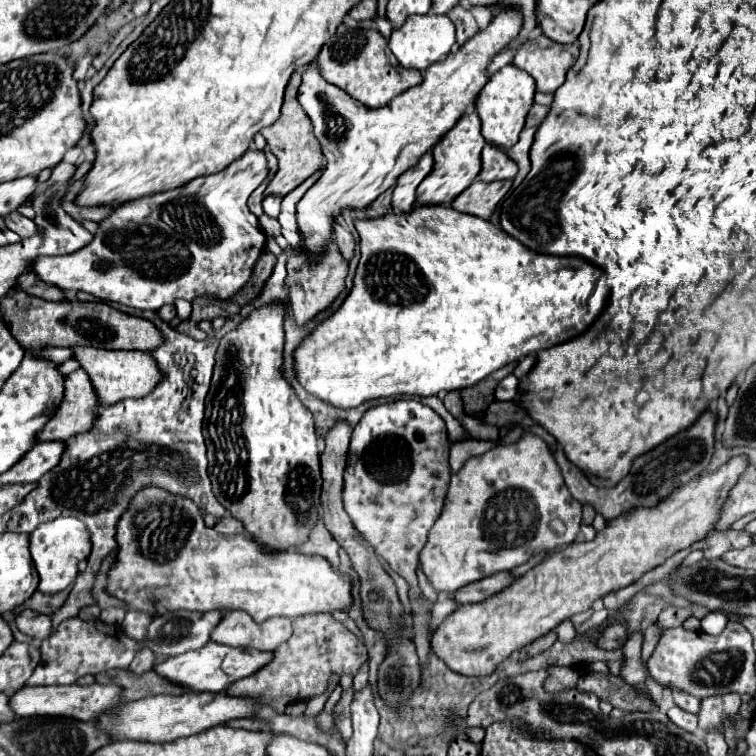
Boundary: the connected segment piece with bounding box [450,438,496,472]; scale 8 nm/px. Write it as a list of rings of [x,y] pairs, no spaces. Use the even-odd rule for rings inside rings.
[[[476,438],[456,440],[456,442],[452,444],[452,448],[450,448],[450,468],[452,468],[452,472],[458,472],[468,458],[480,456],[480,454],[488,452],[490,448],[494,448],[494,446],[496,446],[496,442],[476,440]]]

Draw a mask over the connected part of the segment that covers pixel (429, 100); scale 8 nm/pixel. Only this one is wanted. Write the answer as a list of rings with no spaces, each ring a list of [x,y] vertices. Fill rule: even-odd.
[[[510,8],[506,12],[500,12],[484,30],[480,30],[474,38],[470,38],[458,54],[448,54],[442,62],[432,64],[424,72],[424,80],[418,86],[408,88],[394,100],[390,100],[382,108],[368,108],[360,102],[356,102],[352,96],[348,96],[342,88],[330,84],[324,80],[324,76],[318,70],[318,62],[314,60],[302,74],[302,84],[298,90],[298,100],[304,108],[304,112],[310,116],[314,124],[314,134],[322,144],[322,154],[326,158],[326,168],[320,176],[320,180],[304,194],[304,198],[298,202],[298,226],[300,234],[306,238],[306,248],[316,254],[324,250],[324,244],[332,238],[332,218],[342,214],[346,206],[358,206],[364,208],[370,202],[374,202],[384,190],[396,184],[398,176],[408,170],[416,160],[420,160],[422,154],[434,148],[434,144],[452,128],[458,118],[466,112],[470,104],[476,102],[478,92],[484,88],[488,76],[484,74],[486,66],[492,62],[492,58],[518,34],[522,26],[522,16],[516,8]]]

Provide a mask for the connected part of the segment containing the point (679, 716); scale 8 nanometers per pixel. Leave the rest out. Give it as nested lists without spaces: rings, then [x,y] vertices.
[[[674,706],[674,708],[670,708],[670,710],[666,712],[666,716],[668,716],[668,718],[670,718],[678,728],[682,728],[682,730],[686,730],[686,732],[696,732],[698,718],[692,716],[690,712],[684,712],[682,708]]]

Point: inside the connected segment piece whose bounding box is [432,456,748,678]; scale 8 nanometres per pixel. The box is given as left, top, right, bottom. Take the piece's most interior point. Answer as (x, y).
(475, 638)

